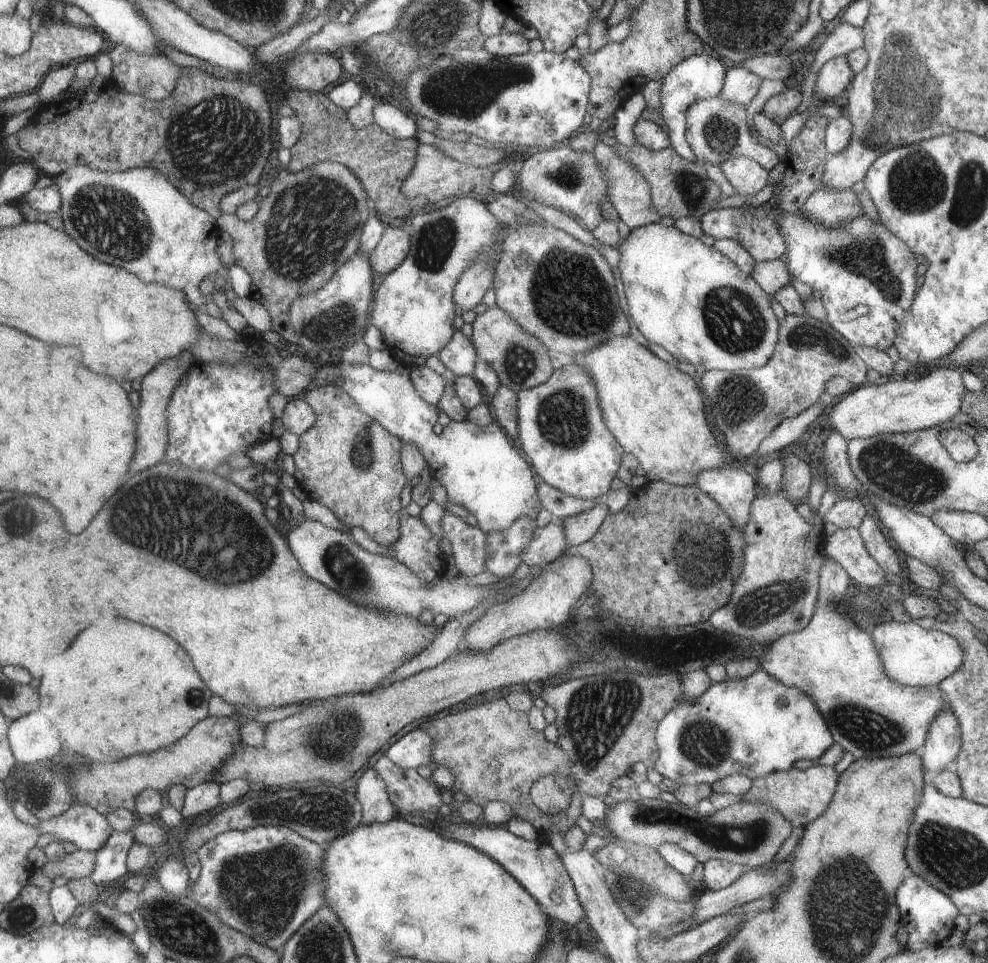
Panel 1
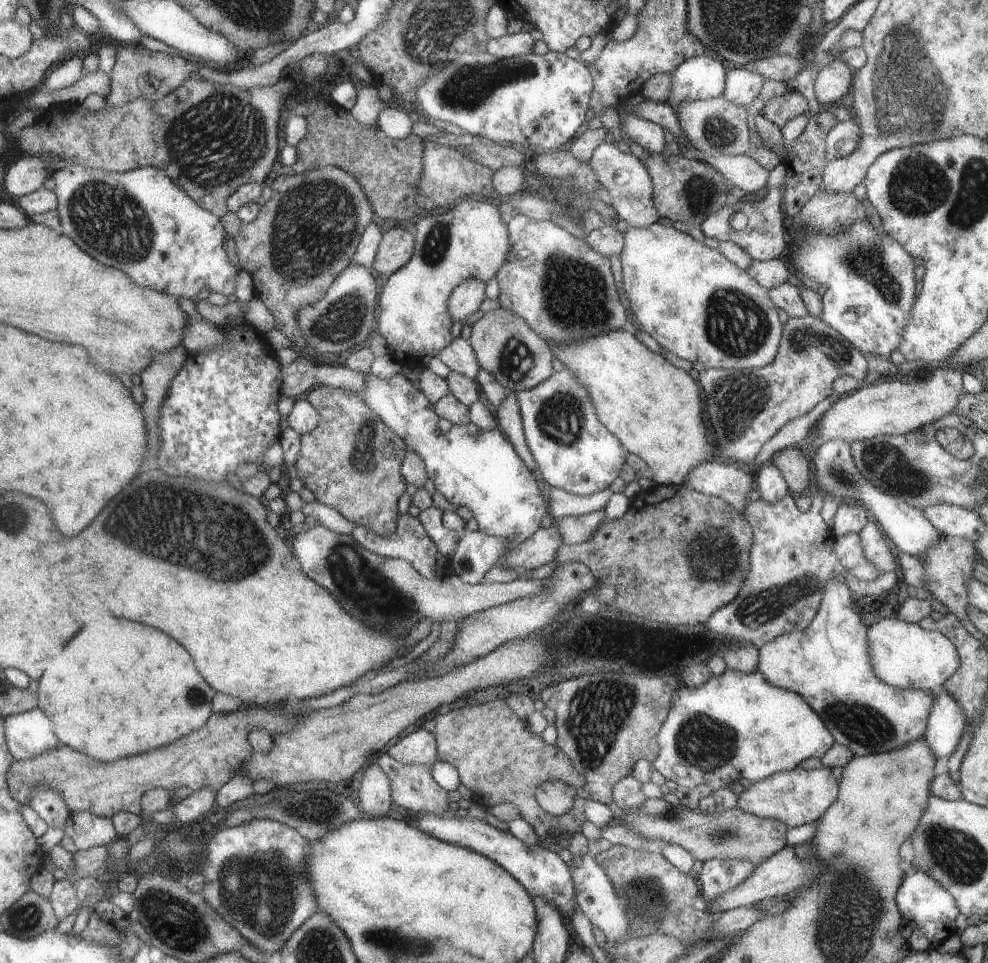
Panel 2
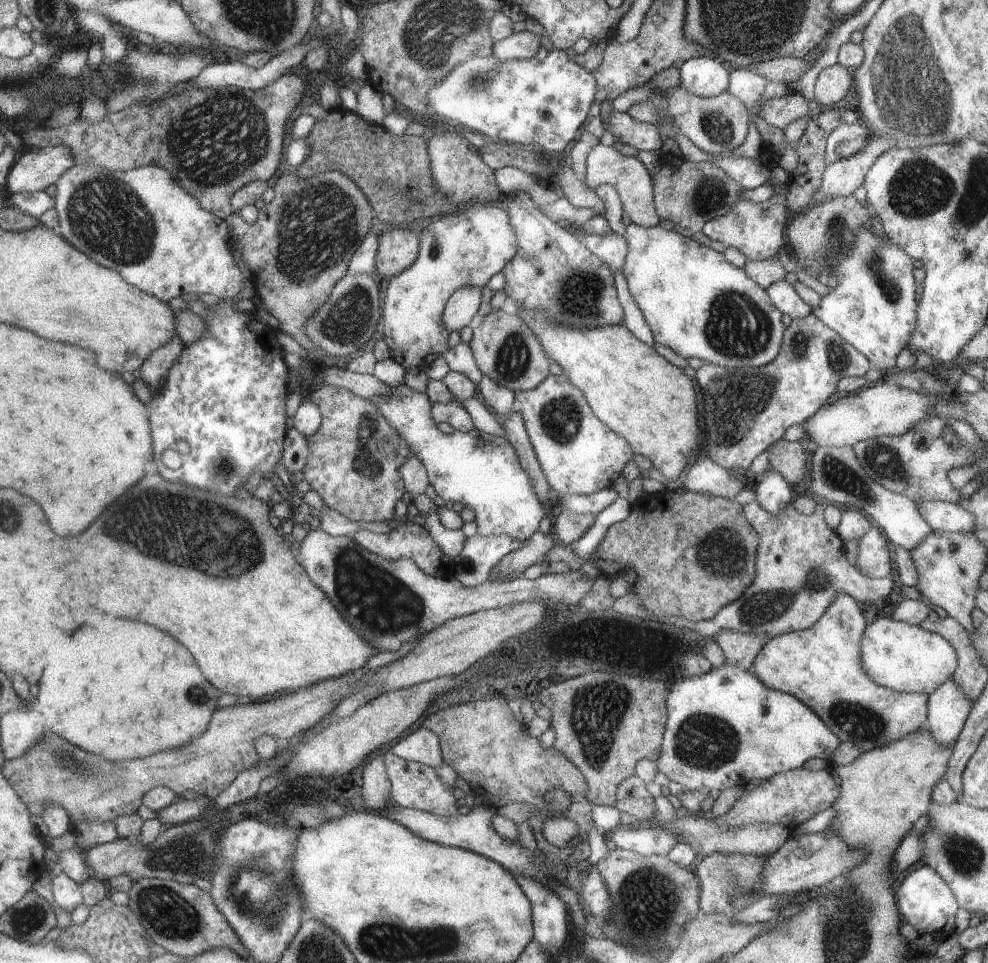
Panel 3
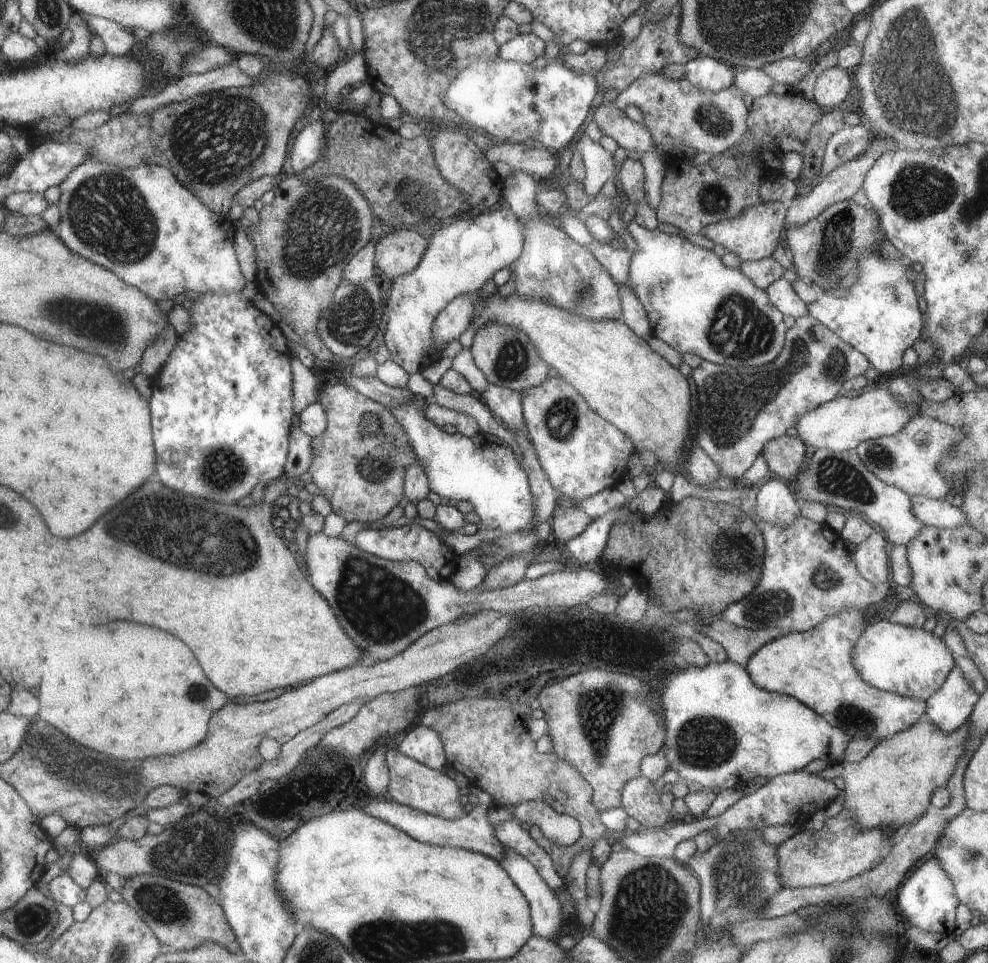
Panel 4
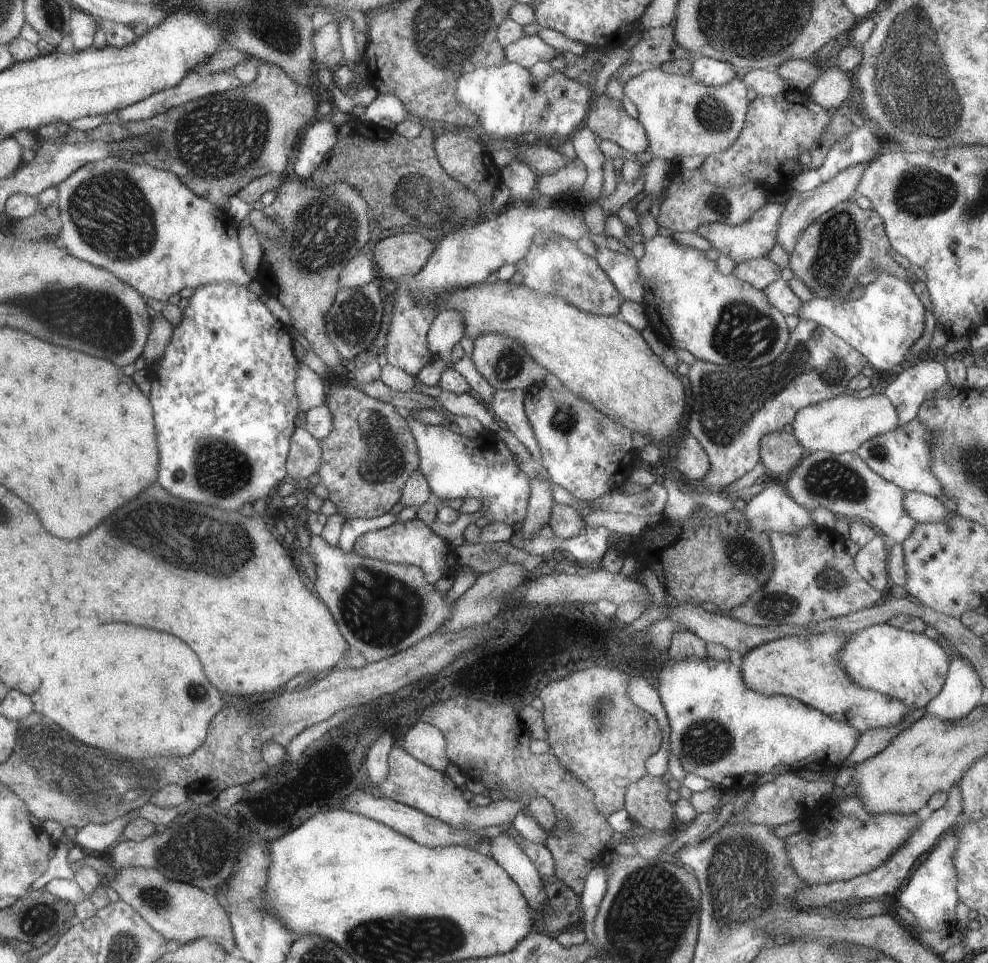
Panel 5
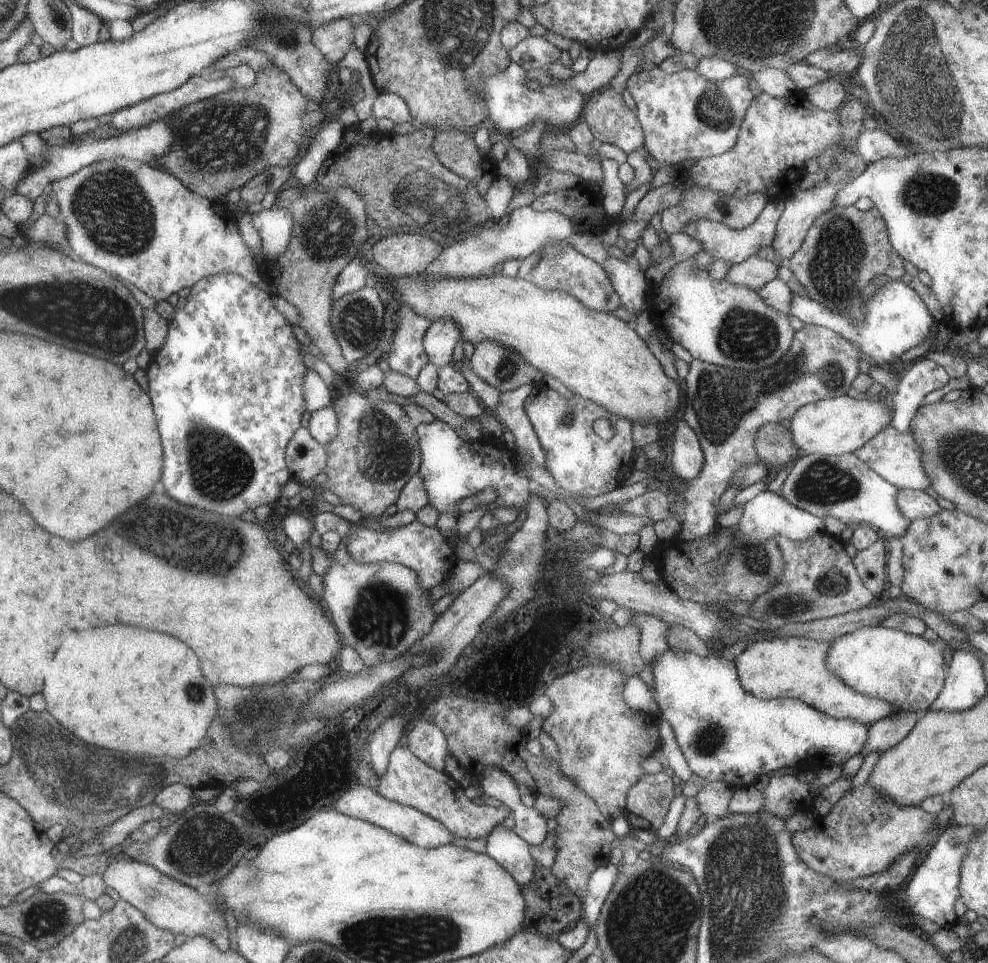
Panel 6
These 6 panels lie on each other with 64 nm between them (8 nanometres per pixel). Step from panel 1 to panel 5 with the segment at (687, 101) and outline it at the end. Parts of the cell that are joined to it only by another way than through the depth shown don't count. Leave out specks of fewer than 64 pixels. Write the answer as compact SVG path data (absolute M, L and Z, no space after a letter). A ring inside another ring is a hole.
M694 57L691 62L691 76L708 87L718 87L732 83L737 71L732 64L709 57Z

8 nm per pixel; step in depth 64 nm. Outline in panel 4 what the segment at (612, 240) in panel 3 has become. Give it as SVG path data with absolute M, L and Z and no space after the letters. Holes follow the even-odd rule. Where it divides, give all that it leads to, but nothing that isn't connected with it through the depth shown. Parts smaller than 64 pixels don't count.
M594 239L594 242L589 246L592 254L602 263L604 270L607 270L612 278L619 286L626 286L632 290L630 286L630 278L628 278L628 270L630 270L631 251L625 248L614 248L612 244L602 244L599 240Z

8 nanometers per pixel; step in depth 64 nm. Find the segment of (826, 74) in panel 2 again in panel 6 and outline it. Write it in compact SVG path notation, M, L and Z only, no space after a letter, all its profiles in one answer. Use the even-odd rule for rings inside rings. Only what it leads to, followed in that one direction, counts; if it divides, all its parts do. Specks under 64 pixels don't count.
M840 76L832 77L819 84L813 85L804 91L808 101L822 111L838 112L846 100L846 90L842 86Z

